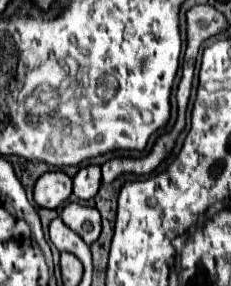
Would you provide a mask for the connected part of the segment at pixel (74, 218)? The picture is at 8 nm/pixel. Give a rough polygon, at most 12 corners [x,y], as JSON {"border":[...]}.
{"border":[[82,204],[64,206],[64,222],[90,246],[100,236],[100,212]]}

